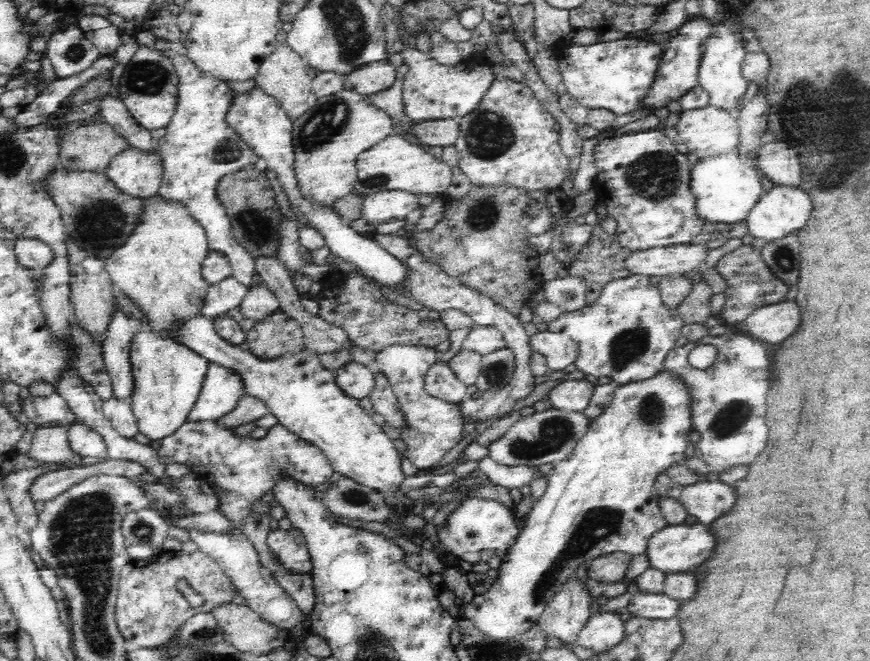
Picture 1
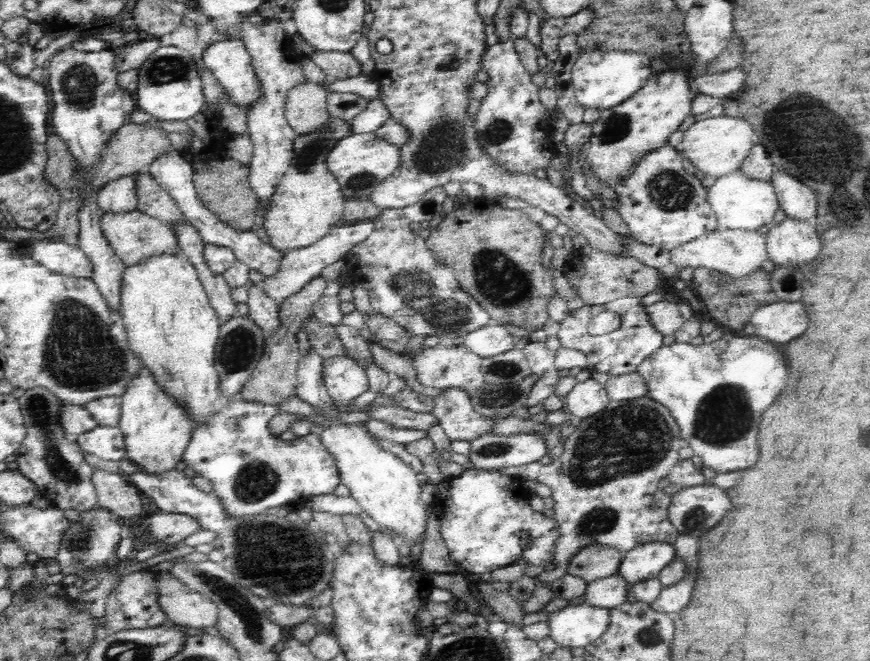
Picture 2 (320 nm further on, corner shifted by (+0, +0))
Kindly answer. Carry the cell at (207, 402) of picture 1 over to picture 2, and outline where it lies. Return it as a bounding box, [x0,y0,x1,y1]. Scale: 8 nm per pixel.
[214,316,264,400]

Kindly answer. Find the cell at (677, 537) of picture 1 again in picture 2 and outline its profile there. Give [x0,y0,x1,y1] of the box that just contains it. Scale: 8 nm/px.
[618,541,676,586]

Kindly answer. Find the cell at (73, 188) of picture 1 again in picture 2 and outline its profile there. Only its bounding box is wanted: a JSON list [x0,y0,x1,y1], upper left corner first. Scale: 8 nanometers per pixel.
[99,208,179,266]

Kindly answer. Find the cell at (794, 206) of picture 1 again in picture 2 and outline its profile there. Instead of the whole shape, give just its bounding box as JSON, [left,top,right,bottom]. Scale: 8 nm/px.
[763,217,821,268]

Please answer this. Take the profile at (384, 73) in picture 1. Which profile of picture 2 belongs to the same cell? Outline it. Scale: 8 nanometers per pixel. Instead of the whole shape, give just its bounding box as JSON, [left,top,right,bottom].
[310,51,362,78]

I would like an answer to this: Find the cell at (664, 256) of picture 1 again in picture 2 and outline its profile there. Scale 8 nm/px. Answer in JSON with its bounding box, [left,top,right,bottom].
[669,229,767,278]

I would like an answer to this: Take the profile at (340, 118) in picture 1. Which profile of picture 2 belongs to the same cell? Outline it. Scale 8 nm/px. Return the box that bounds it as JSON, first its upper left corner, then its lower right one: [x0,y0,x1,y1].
[263,116,352,252]

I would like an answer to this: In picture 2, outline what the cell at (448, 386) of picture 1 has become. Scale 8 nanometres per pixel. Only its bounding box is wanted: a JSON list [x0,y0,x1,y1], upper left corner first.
[432,388,492,442]

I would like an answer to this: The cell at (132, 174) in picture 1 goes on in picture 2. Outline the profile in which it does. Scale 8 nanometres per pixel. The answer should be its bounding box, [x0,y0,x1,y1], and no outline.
[96,175,138,211]

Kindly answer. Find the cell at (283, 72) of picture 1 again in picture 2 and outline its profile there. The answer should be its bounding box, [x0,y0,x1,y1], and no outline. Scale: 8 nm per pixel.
[284,81,329,134]

